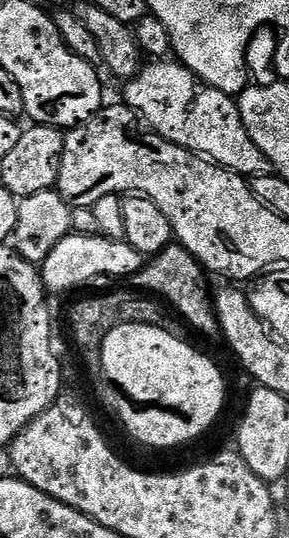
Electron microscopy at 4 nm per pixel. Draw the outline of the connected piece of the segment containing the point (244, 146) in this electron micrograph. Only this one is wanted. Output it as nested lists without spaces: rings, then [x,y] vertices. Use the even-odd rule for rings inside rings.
[[[152,60],[144,64],[139,74],[130,78],[124,85],[127,86],[123,89],[122,100],[127,108],[132,109],[141,118],[150,132],[161,135],[169,143],[185,147],[190,153],[197,153],[200,157],[223,166],[224,169],[230,169],[232,173],[237,173],[244,179],[272,173],[269,159],[259,150],[257,143],[249,139],[249,131],[245,131],[238,100],[230,93],[206,85],[202,77],[198,77],[191,69],[186,69],[178,60]]]

